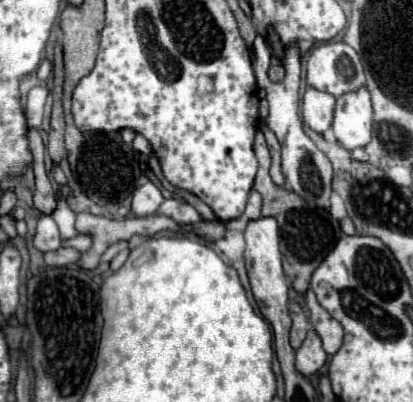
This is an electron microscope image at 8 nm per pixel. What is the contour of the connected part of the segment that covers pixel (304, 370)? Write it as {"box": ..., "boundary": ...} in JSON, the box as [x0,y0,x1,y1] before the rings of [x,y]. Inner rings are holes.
{"box":[297,330,327,376],"boundary":[[[311,330],[305,338],[305,342],[301,344],[301,348],[297,350],[297,370],[303,374],[303,376],[313,376],[319,372],[319,368],[325,364],[327,360],[327,354],[321,346],[321,340],[319,336]]]}

